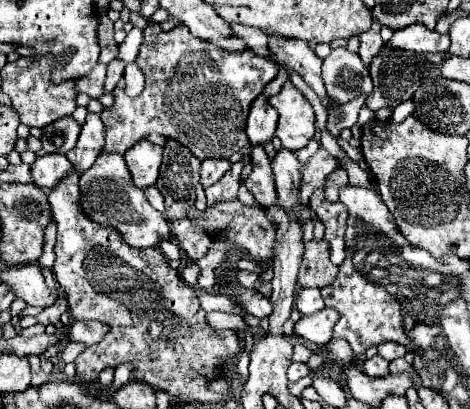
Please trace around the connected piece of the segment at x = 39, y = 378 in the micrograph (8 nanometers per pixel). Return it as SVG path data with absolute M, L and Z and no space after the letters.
M31 357L29 365L31 365L32 373L31 386L40 386L49 381L49 375L43 373L41 367L39 367L39 357Z

